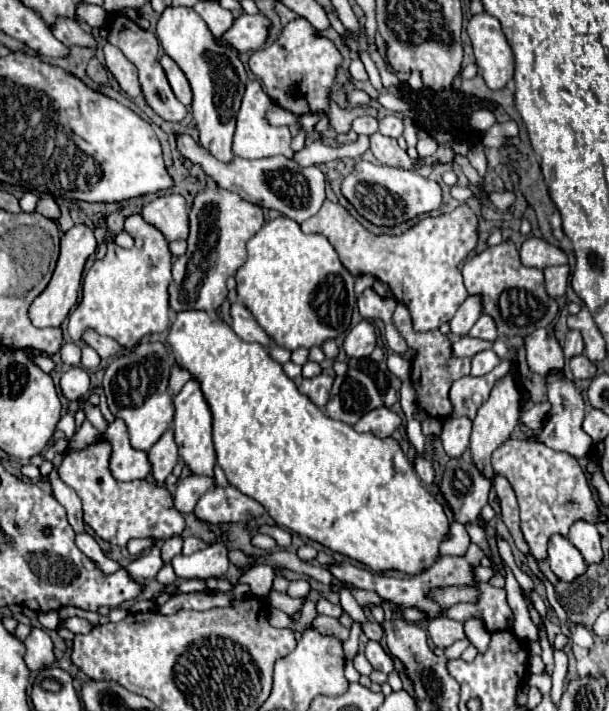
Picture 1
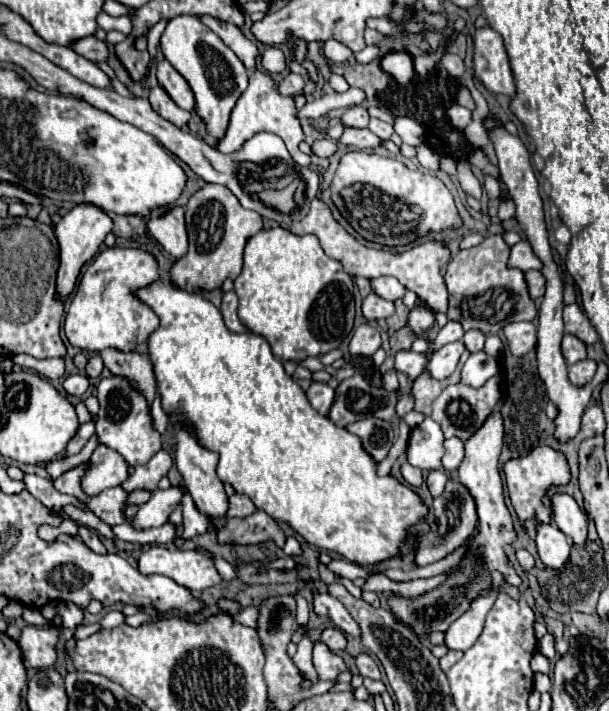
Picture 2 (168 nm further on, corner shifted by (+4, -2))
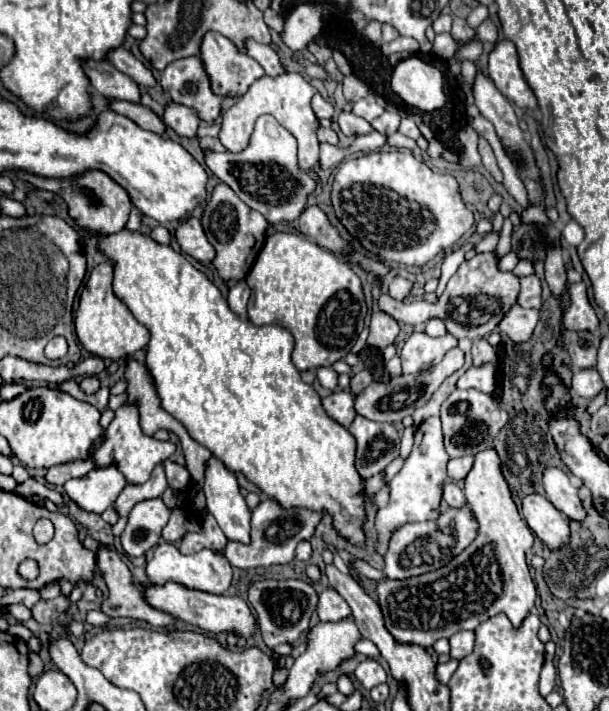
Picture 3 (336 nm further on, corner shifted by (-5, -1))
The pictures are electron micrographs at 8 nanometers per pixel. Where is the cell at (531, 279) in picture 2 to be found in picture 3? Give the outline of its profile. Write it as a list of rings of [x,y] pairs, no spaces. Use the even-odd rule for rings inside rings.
[[[536,275],[520,279],[520,293],[518,293],[516,303],[520,307],[540,309],[540,305],[542,305],[542,285],[540,285],[540,279]]]

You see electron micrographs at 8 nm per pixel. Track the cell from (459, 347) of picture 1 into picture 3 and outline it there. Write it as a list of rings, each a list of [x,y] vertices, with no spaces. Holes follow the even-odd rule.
[[[454,347],[444,355],[444,359],[438,365],[422,371],[420,375],[400,375],[400,377],[394,377],[388,385],[374,381],[362,395],[356,397],[356,413],[372,421],[386,421],[386,423],[402,421],[406,415],[412,415],[418,407],[426,405],[430,397],[438,391],[442,381],[454,371],[458,371],[462,363],[464,363],[464,353],[458,347]]]

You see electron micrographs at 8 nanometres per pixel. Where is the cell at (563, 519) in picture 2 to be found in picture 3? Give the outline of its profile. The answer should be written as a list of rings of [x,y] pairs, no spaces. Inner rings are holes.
[[[546,467],[542,473],[542,483],[546,497],[552,501],[556,509],[560,509],[568,519],[584,519],[584,509],[582,501],[578,497],[578,487],[576,483],[558,467]]]

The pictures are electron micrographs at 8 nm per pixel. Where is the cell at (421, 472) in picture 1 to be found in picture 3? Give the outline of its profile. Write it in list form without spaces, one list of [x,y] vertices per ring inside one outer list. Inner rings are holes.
[[[446,481],[444,483],[444,501],[450,505],[450,507],[456,507],[456,509],[462,509],[466,507],[466,497],[464,497],[464,491],[454,483],[454,481]]]

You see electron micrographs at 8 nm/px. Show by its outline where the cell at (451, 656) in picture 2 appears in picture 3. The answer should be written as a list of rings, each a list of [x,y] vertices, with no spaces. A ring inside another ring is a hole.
[[[450,659],[448,663],[442,663],[442,665],[436,665],[436,681],[438,683],[448,683],[448,679],[452,677],[452,673],[456,671],[458,667],[458,661],[456,659]]]

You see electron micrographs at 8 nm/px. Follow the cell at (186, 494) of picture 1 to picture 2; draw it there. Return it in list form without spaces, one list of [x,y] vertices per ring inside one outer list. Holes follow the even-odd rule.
[[[171,486],[167,490],[153,490],[149,502],[139,506],[139,512],[133,520],[133,528],[145,530],[153,526],[163,526],[171,512],[181,504],[185,490],[181,486]]]

